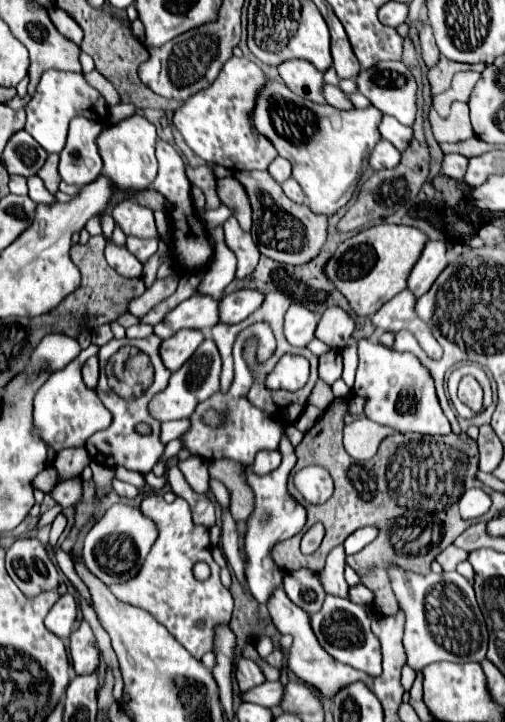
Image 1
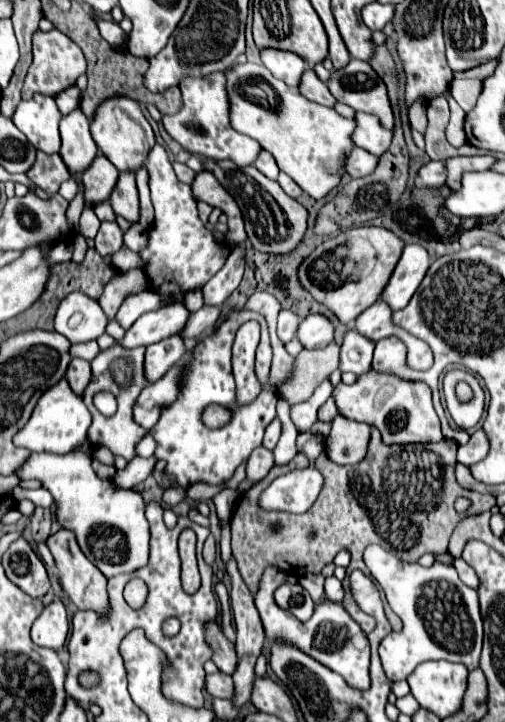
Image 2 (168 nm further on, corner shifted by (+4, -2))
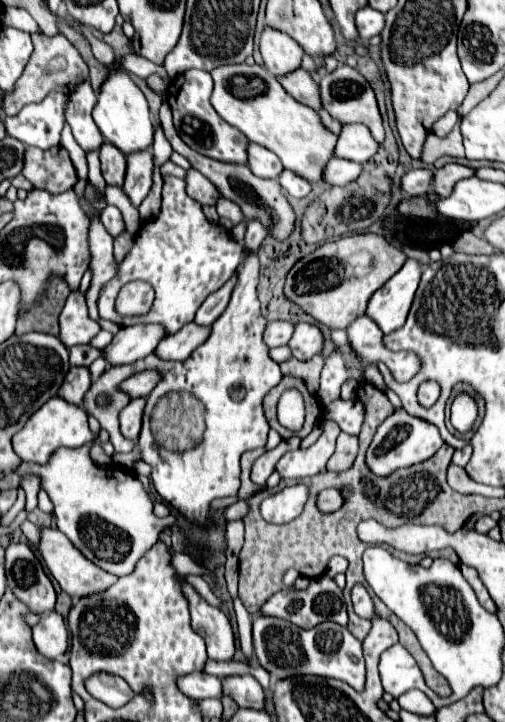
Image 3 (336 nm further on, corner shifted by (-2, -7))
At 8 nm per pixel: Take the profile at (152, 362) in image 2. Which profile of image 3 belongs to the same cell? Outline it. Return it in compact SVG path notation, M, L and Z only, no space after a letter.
M152 368L134 374L132 378L128 378L126 382L122 382L122 390L130 396L130 398L140 398L140 396L148 396L148 392L156 386L156 382L160 380L162 372L156 372Z

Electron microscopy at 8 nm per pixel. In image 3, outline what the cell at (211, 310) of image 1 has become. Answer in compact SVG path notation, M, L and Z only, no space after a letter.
M136 324L120 328L114 340L102 350L108 364L134 364L154 352L160 340L166 338L166 328L160 324Z

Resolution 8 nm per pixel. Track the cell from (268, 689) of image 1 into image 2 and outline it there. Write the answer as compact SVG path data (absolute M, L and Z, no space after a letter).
M218 671L214 675L206 675L206 691L212 697L232 699L232 679L230 679L230 675L224 675L222 671Z

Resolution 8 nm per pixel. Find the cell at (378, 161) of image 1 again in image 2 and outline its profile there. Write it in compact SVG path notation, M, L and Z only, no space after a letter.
M352 149L346 157L344 169L350 177L364 177L364 175L370 175L376 169L376 163L378 163L376 155L368 155L368 151Z

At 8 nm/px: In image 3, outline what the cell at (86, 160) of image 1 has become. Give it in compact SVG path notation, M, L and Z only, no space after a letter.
M86 80L70 94L70 104L66 108L66 120L72 128L72 136L84 152L94 152L104 144L104 138L92 120L94 104L96 94L92 92L90 82Z

